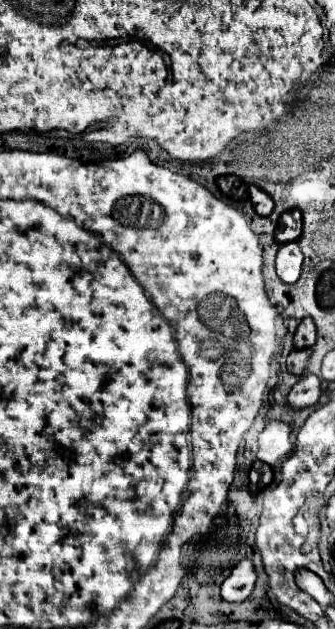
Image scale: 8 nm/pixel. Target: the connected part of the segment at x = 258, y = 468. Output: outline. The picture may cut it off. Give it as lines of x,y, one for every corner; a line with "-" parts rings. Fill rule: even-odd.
255,461
249,473
249,491
261,493
273,481
273,469
263,461

